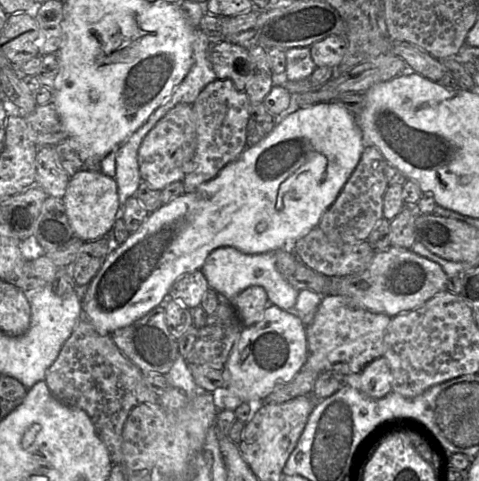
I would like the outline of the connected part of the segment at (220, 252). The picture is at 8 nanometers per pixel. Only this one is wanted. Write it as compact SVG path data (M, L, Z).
M224 246L213 250L206 258L201 271L205 275L210 289L224 294L229 300L250 286L261 286L265 289L269 303L284 310L293 310L299 291L289 284L276 267L275 253L246 254L231 246Z

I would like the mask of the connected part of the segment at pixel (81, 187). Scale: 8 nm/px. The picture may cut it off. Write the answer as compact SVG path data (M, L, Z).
M85 169L70 177L62 201L66 207L74 237L81 239L83 242L107 237L118 219L119 200L117 183L114 178L102 172Z

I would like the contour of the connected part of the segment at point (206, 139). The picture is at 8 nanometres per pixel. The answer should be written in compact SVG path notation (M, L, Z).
M216 79L200 92L192 104L196 116L197 147L193 162L182 180L185 193L195 191L216 177L223 167L239 158L245 150L250 104L245 91L237 90L230 80Z

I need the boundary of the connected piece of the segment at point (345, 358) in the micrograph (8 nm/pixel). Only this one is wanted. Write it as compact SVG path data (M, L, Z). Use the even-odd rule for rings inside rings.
M340 295L322 296L313 320L306 325L308 354L303 369L317 373L335 370L344 375L361 373L373 360L384 356L384 336L392 318L353 307Z

